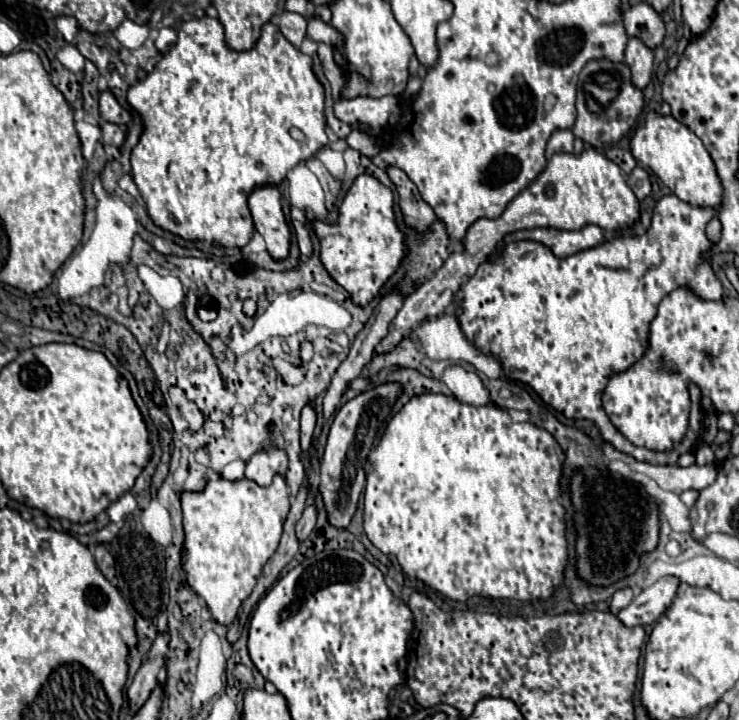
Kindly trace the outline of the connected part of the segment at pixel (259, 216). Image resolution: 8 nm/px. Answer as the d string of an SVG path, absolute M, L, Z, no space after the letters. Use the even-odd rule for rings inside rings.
M259 187L249 197L249 209L253 215L255 231L265 239L267 253L281 261L289 253L291 231L281 209L281 195L277 187Z

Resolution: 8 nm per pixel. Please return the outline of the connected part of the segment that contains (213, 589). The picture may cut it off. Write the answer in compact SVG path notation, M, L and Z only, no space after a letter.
M275 475L269 487L259 487L249 479L227 481L211 479L201 493L183 493L183 569L189 587L205 599L213 619L231 625L237 609L247 599L263 571L263 565L275 553L285 517L289 513L289 491L285 479Z

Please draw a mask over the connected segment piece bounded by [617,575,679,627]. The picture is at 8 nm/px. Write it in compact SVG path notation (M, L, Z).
M667 575L657 583L645 587L625 609L617 613L619 621L627 627L655 623L665 613L665 609L669 609L677 593L677 585L679 585L679 579Z

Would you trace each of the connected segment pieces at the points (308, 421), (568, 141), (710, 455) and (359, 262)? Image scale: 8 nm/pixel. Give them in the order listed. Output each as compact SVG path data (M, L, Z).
M311 401L301 411L301 449L303 451L307 451L311 447L311 439L313 439L313 431L315 431L315 421L317 421L317 413L315 413L315 405Z
M569 129L565 131L555 131L547 143L547 151L545 151L545 157L551 159L553 153L573 153L573 133Z
M703 445L695 451L695 465L709 465L709 463L715 463L715 453L711 449L711 445Z
M359 175L347 191L337 225L315 221L315 233L321 241L321 261L329 275L351 293L355 305L367 305L379 295L383 283L395 273L405 257L404 234L393 215L393 193L383 187L375 177Z

